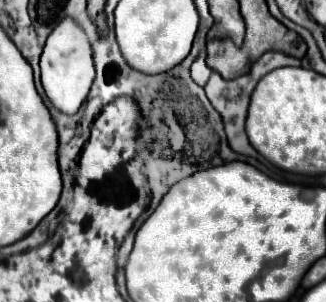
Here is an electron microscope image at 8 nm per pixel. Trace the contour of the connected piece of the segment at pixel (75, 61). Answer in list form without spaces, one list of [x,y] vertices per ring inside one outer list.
[[[63,19],[47,37],[41,53],[41,83],[51,103],[63,113],[75,113],[85,101],[95,79],[91,43],[75,19]]]

